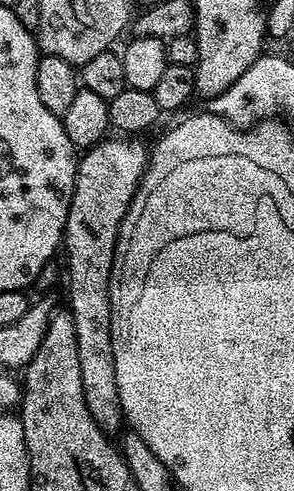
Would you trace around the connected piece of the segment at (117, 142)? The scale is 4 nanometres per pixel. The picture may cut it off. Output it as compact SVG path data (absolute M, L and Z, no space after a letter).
M113 136L88 147L77 164L63 239L63 254L69 257L67 309L75 320L75 344L79 344L83 396L87 400L91 420L95 420L102 432L110 436L120 435L123 430L119 388L115 384L115 352L111 348L111 268L121 225L145 175L150 155L150 147L145 147L133 136Z

